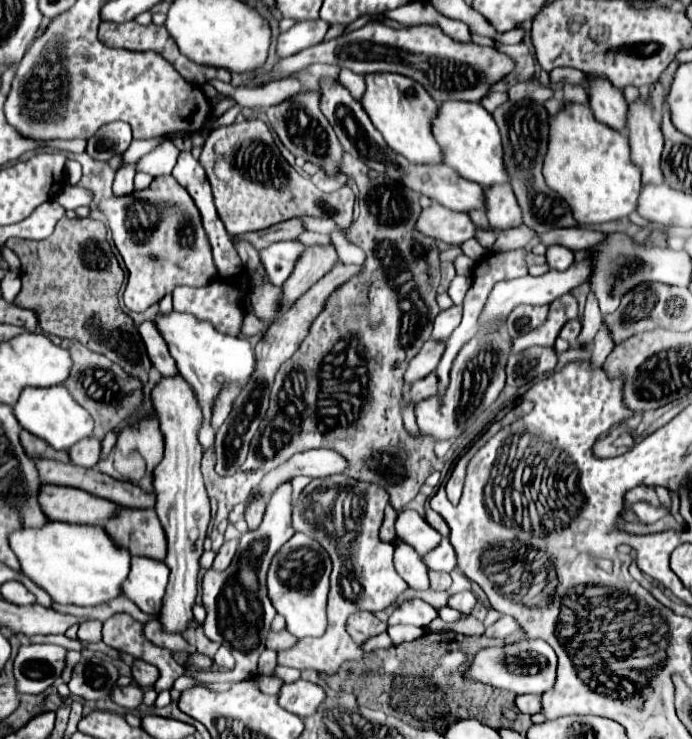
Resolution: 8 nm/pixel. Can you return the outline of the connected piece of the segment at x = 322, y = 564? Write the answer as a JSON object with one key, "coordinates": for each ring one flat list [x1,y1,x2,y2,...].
{"coordinates":[[296,532,274,556,270,572,268,572,268,596,278,614,284,616,288,632,296,638,318,638,328,628,326,618,326,594,328,594,328,578,332,570,332,560,328,554,322,554,322,546,318,540,306,536,304,532]]}

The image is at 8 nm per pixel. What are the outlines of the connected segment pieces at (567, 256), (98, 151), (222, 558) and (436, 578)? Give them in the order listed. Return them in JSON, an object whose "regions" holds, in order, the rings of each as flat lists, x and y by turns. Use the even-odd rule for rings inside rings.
{"regions":[[[548,246,546,262,548,262,550,270,564,272,566,268,570,268,570,264,574,264,574,252,570,252,564,246]],[[126,122,104,124,86,146,86,152,96,160,110,160,114,154,126,152,132,142,132,130]],[[238,540,224,542,224,546,220,548,220,552,218,552,218,556,216,556,214,564,212,564,216,568,216,572,222,572,222,570,226,570,230,566,230,562,232,562,232,558,236,554,236,546,238,546]],[[430,570,430,586,432,590,448,590,452,586,452,578,446,572]]]}

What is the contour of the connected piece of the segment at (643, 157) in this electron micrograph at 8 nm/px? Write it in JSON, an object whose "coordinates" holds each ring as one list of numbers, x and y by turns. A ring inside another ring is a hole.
{"coordinates":[[640,98,630,104,628,112,628,138,632,148,632,162,642,170,642,184,664,184,660,156,662,156,662,132,652,118,652,106,648,98]]}

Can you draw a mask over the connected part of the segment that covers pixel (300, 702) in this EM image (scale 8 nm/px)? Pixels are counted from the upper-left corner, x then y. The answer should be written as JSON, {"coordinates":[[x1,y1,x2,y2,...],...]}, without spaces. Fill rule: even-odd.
{"coordinates":[[306,680,284,684,278,694,280,706,300,718,312,716,316,712,316,708,320,708,324,698,326,698,324,688,318,684,306,682]]}

